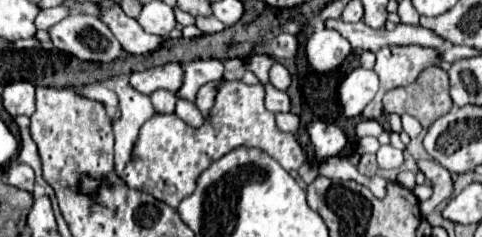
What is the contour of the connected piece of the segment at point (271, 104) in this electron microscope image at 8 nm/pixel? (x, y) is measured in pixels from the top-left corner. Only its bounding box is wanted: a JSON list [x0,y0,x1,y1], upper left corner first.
[266,84,290,114]

